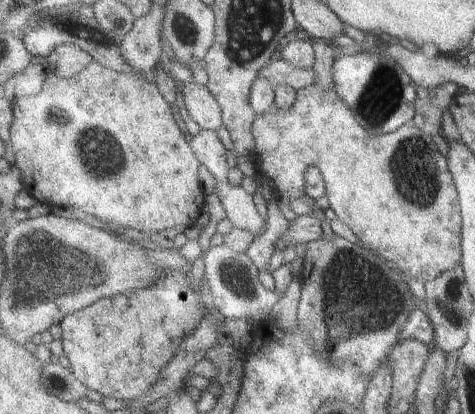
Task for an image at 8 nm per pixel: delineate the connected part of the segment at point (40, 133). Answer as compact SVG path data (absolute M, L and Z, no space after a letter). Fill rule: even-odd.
M94 62L89 64L83 72L75 74L73 78L63 78L55 72L47 74L45 84L43 84L43 92L37 96L29 96L29 98L21 98L19 102L13 104L15 116L13 126L11 126L11 138L13 138L13 146L15 146L15 156L17 156L17 166L27 172L27 176L33 178L33 186L35 186L35 196L41 202L47 204L59 204L59 206L71 206L71 208L79 208L91 216L97 216L105 222L115 222L115 226L125 226L125 228L135 228L141 232L163 232L175 226L192 227L199 220L200 214L205 212L205 190L199 182L199 166L202 163L193 151L190 138L187 134L181 132L177 118L173 114L171 104L163 98L163 94L159 92L157 84L152 81L145 80L145 77L138 75L135 71L131 73L116 72L111 68Z

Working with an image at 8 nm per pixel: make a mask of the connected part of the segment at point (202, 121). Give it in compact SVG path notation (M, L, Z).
M186 84L182 93L188 113L201 129L217 132L225 126L223 110L208 86Z

